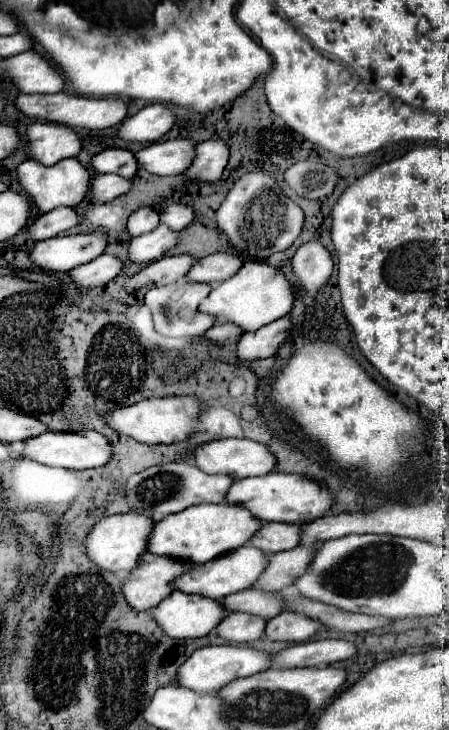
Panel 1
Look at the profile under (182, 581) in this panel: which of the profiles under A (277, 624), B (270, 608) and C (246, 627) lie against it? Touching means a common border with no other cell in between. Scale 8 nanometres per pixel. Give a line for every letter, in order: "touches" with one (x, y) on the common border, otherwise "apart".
A: apart
B: touches (235, 592)
C: apart

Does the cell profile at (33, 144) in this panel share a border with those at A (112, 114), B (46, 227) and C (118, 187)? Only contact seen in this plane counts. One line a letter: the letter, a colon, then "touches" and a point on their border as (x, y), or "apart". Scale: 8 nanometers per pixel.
A: touches (56, 122)
B: apart
C: apart

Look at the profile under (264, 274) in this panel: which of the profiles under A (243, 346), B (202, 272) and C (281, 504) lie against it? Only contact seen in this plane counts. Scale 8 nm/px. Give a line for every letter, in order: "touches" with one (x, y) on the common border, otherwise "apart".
A: touches (265, 324)
B: touches (230, 275)
C: apart

